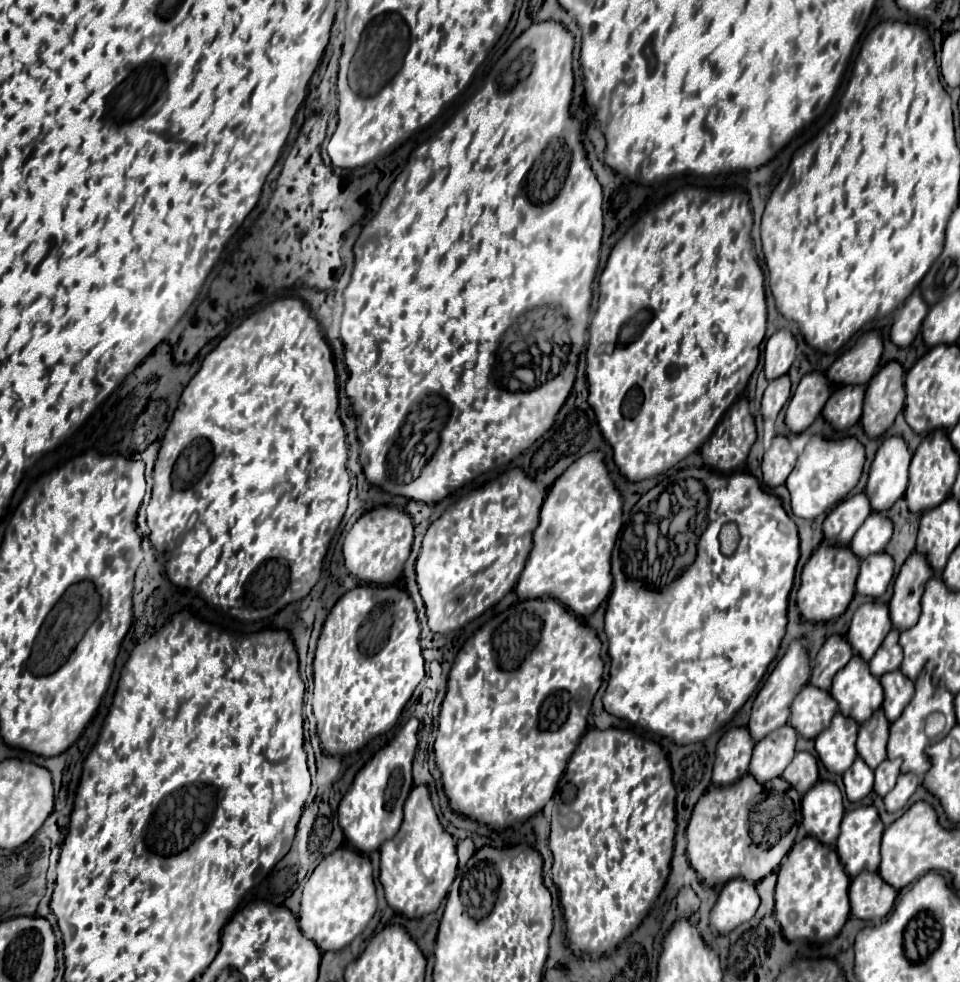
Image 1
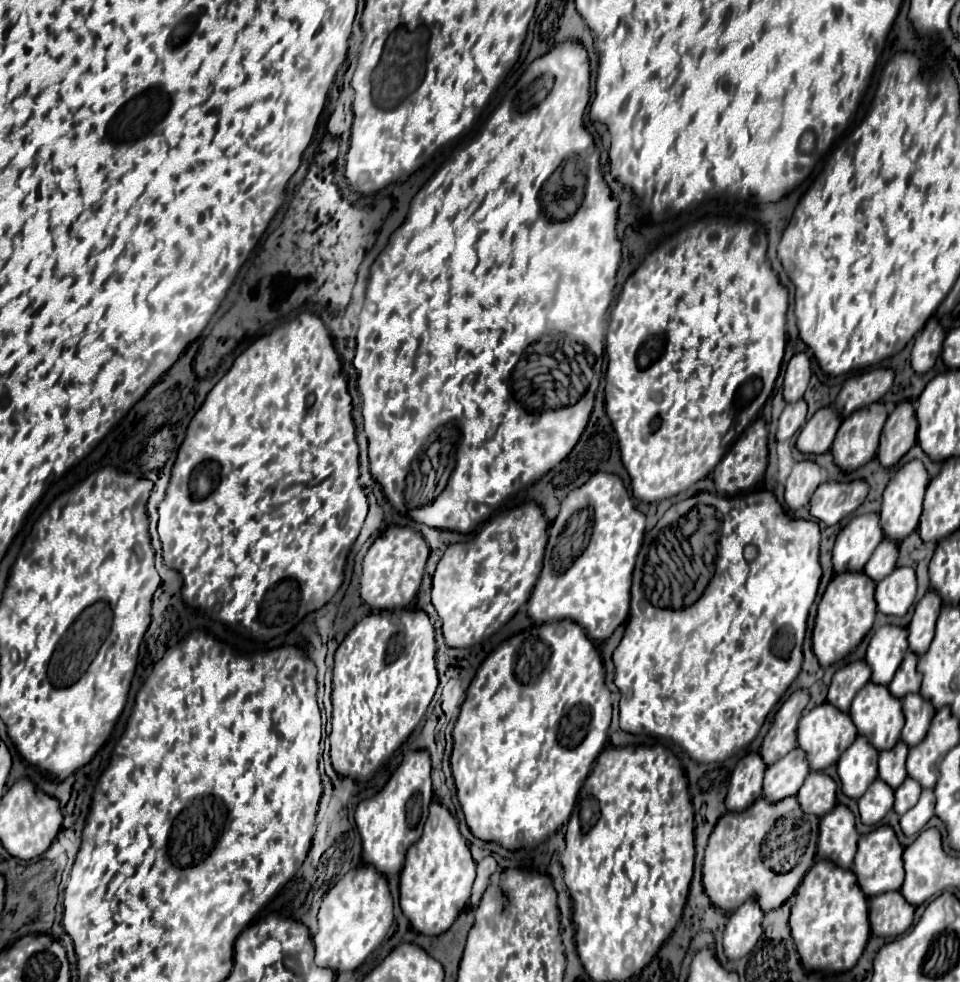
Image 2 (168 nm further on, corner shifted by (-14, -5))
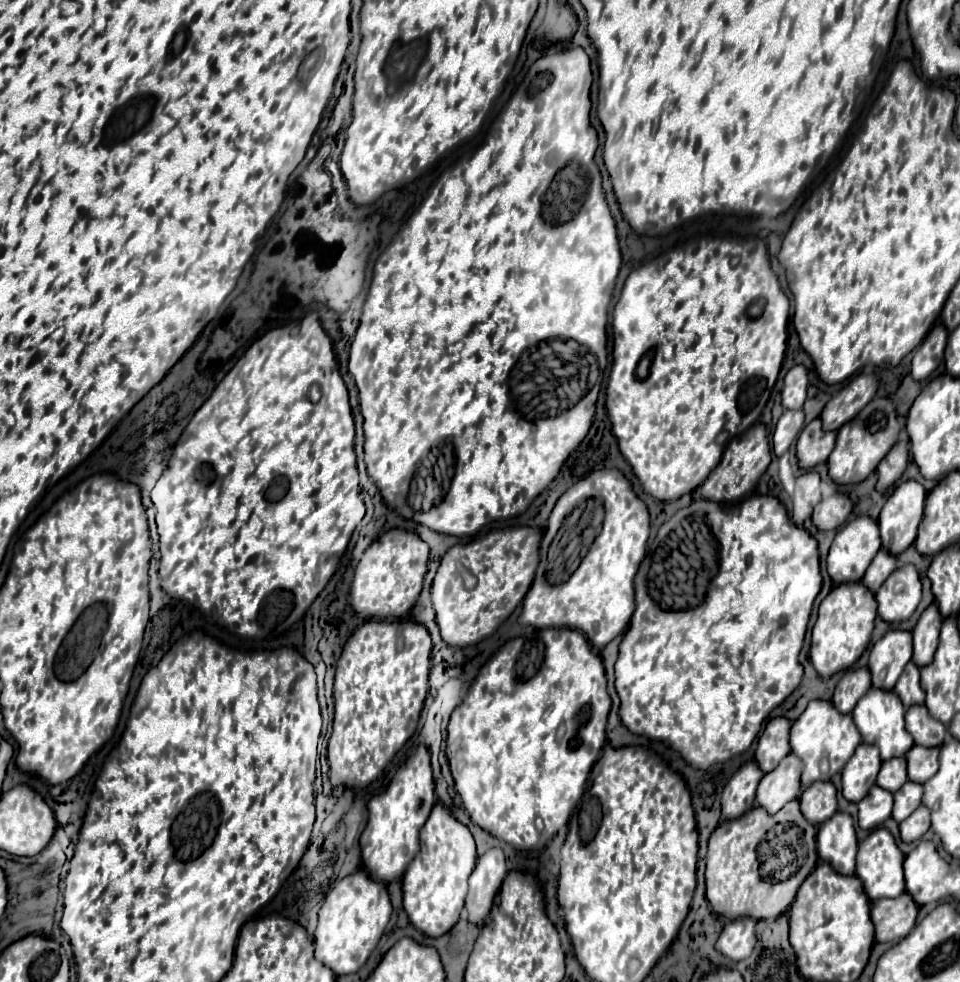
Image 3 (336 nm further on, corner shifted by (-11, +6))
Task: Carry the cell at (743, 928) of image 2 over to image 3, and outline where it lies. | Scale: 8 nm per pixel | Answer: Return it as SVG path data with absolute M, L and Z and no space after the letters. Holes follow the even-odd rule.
M741 918L725 924L715 948L733 962L741 962L751 956L755 946L755 922Z

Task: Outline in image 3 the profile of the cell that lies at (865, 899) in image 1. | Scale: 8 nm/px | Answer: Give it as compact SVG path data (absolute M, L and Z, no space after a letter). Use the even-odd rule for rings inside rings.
M903 892L897 900L875 900L871 904L871 920L875 926L877 942L897 944L915 926L919 906Z

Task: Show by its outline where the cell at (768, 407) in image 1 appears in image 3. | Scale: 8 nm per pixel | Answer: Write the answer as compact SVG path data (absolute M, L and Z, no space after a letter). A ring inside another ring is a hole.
M783 412L783 416L777 422L775 434L773 434L773 444L775 444L775 454L783 456L797 440L799 432L803 430L803 412Z

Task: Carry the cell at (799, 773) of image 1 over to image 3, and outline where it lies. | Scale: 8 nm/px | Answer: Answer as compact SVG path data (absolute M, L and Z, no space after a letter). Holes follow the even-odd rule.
M831 782L813 784L813 788L803 790L799 802L803 816L813 826L819 826L837 812L837 790Z

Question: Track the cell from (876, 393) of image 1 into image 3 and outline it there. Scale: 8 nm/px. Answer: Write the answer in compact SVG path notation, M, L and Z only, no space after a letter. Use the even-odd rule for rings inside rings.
M897 442L897 448L893 448L893 452L889 452L889 456L885 456L885 460L881 460L879 468L877 468L877 490L879 492L889 492L895 482L903 476L905 468L909 464L909 444L907 442Z

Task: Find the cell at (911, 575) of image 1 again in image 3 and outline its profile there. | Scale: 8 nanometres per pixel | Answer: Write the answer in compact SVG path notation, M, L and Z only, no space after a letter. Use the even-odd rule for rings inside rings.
M931 604L919 618L913 630L913 662L923 668L933 662L935 650L939 646L939 632L941 632L943 618L937 612L937 606Z

